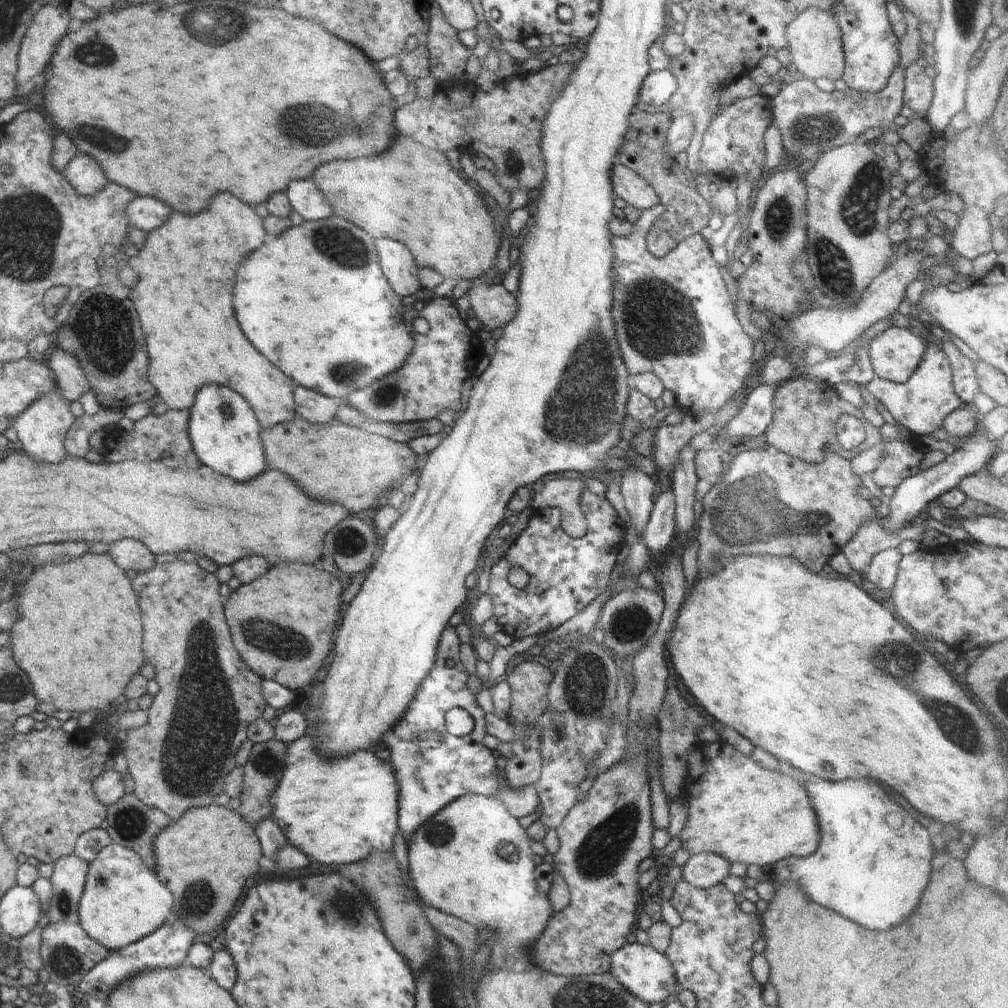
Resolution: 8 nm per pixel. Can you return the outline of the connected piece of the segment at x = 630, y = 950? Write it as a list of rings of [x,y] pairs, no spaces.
[[[638,942],[626,943],[611,957],[611,974],[626,987],[630,994],[648,1004],[667,1002],[682,990],[677,982],[670,960],[651,945],[643,946]]]

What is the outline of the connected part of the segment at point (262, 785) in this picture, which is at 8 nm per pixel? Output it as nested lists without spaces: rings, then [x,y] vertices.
[[[270,739],[261,743],[256,743],[251,749],[248,760],[244,767],[244,784],[240,793],[240,807],[233,810],[242,816],[246,824],[256,828],[262,820],[270,817],[272,806],[270,806],[270,796],[277,790],[278,782],[282,780],[282,770],[286,768],[286,756],[288,756],[288,743],[280,740]]]

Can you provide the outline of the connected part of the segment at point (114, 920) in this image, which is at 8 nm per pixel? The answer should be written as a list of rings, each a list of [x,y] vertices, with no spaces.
[[[111,842],[105,846],[90,865],[90,886],[86,887],[86,898],[82,898],[83,927],[94,939],[109,951],[120,950],[125,946],[133,945],[141,938],[156,933],[158,928],[166,922],[165,919],[172,913],[174,899],[170,891],[158,880],[157,873],[145,862],[135,850]]]

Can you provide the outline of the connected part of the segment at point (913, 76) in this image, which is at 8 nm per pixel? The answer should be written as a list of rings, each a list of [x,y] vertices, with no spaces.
[[[912,62],[904,72],[905,89],[903,100],[913,112],[924,116],[933,97],[933,79],[925,74],[924,68]]]

